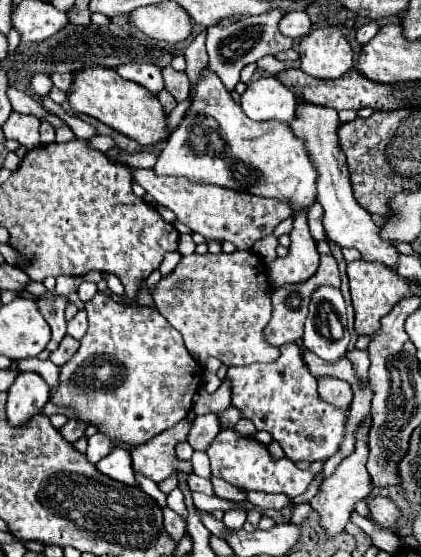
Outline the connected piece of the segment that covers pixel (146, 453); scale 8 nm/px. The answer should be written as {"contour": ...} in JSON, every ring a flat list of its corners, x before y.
{"contour":[[184,418,174,428,164,430,154,438,154,442,148,442,146,446,140,446,138,450,132,450,132,466,134,470,146,474,156,484,168,478,174,470,180,470,180,460,176,458,174,450,176,444,188,440,188,432,192,428,192,420]]}

